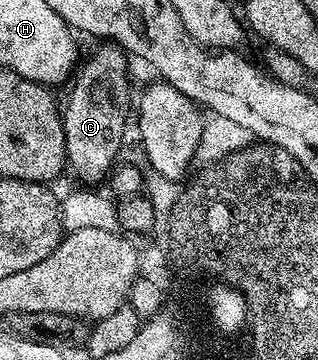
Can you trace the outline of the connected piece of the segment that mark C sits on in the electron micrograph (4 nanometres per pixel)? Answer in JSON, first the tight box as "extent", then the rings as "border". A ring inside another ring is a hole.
{"extent":[63,41,130,185],"border":[[[105,41],[100,46],[86,63],[84,60],[80,64],[72,80],[69,104],[63,107],[65,158],[71,171],[73,167],[85,185],[97,185],[93,183],[99,182],[105,174],[106,178],[118,162],[121,138],[125,135],[125,110],[129,107],[130,56],[119,43]]]}

